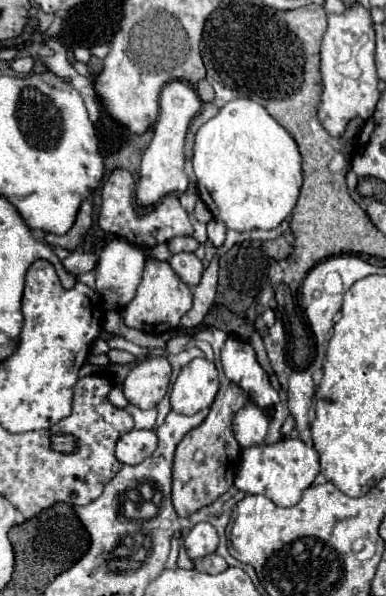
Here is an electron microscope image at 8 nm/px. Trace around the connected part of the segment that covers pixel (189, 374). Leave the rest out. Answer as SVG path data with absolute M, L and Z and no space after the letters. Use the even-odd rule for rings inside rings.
M194 358L190 364L182 366L172 392L170 408L172 412L192 416L202 408L208 408L218 392L218 372L206 358Z

